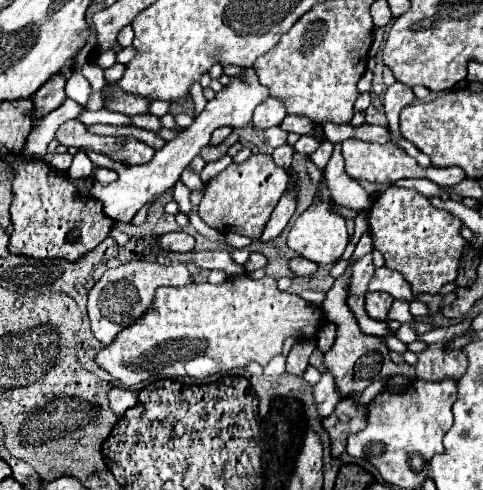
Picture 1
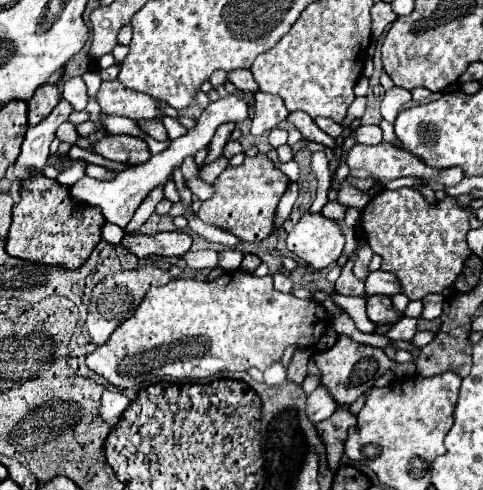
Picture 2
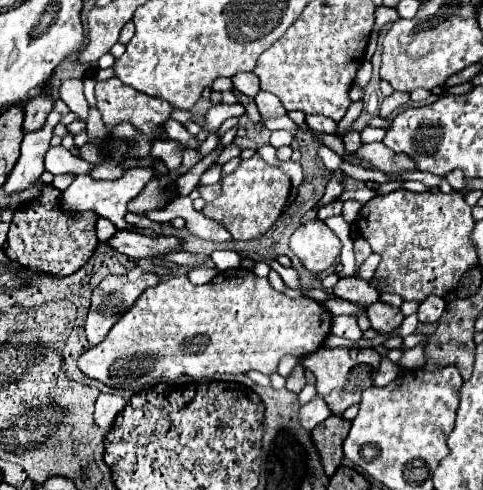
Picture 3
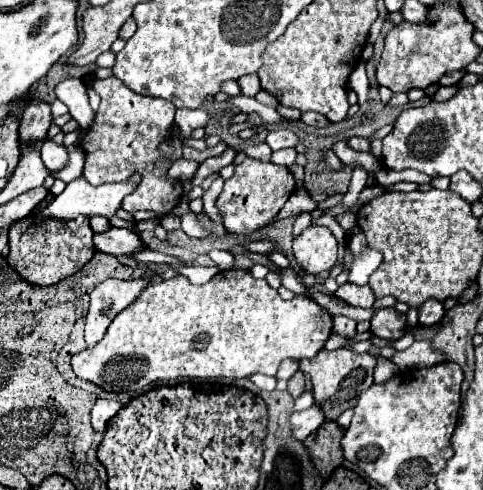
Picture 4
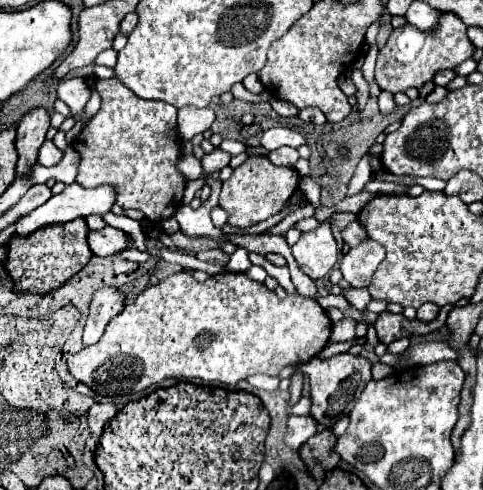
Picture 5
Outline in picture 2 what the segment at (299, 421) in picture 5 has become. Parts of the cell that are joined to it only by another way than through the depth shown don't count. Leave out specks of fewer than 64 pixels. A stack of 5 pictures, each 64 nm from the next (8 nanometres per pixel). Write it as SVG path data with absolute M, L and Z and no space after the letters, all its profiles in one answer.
M320 384L310 396L308 396L308 418L312 422L322 422L332 416L336 410L336 402L332 396L328 396L328 390Z

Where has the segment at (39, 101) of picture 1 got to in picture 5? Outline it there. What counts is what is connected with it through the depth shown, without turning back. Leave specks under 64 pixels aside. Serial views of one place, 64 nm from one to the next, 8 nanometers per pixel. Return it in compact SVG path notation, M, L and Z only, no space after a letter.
M32 108L24 114L16 130L16 150L18 150L18 164L16 172L26 174L30 166L38 158L38 150L46 140L46 132L50 128L50 112L46 108Z

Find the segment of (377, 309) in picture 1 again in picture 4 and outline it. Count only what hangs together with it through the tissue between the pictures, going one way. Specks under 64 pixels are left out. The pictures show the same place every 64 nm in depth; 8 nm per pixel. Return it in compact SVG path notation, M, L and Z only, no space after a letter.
M378 308L370 320L372 334L386 340L398 340L406 332L406 316L396 308Z

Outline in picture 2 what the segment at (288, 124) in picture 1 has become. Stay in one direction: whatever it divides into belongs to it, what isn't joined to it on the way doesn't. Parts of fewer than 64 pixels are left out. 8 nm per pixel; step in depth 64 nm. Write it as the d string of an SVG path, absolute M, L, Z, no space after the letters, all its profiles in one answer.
M292 112L292 114L288 114L286 122L288 122L290 126L294 126L296 130L300 130L304 138L314 140L314 142L320 142L320 144L324 144L326 148L334 148L334 144L336 144L326 132L322 132L322 130L316 126L316 122L314 122L306 112Z

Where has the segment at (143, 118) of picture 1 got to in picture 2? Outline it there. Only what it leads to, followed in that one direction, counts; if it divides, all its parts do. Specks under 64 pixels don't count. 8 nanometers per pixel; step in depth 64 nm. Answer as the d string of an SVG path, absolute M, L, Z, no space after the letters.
M162 119L142 120L138 123L138 126L151 137L158 141L166 141L168 135L166 129L162 123Z

